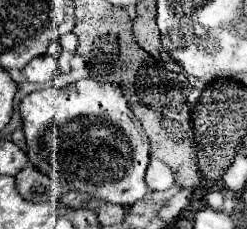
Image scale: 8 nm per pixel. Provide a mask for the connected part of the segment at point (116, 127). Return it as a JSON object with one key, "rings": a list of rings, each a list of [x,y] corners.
{"rings":[[[86,78],[64,88],[46,86],[28,94],[18,108],[28,158],[34,168],[40,170],[42,160],[78,192],[86,192],[110,204],[132,206],[144,198],[144,172],[150,160],[148,138],[128,108],[118,84]]]}

